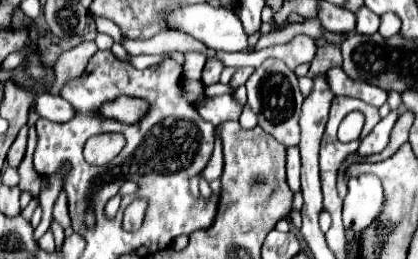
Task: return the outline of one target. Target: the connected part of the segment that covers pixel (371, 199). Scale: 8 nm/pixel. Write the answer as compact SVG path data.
M359 175L349 179L349 193L343 201L345 229L365 231L381 213L385 203L381 181L375 175Z

